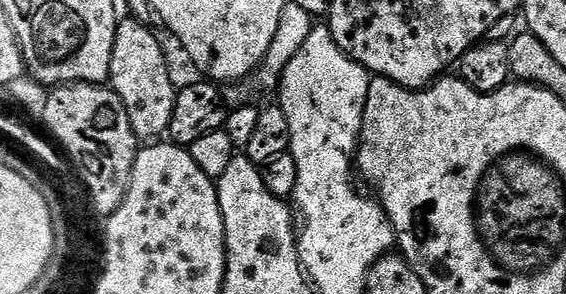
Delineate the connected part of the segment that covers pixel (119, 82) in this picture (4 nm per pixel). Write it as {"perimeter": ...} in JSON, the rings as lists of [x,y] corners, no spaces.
{"perimeter":[[[130,16],[120,17],[115,27],[115,43],[111,57],[110,89],[125,104],[125,112],[129,112],[129,124],[133,124],[133,132],[141,140],[159,140],[167,134],[169,124],[173,120],[173,104],[175,103],[176,88],[169,80],[165,55],[158,43],[156,31],[146,22],[138,22]]]}

